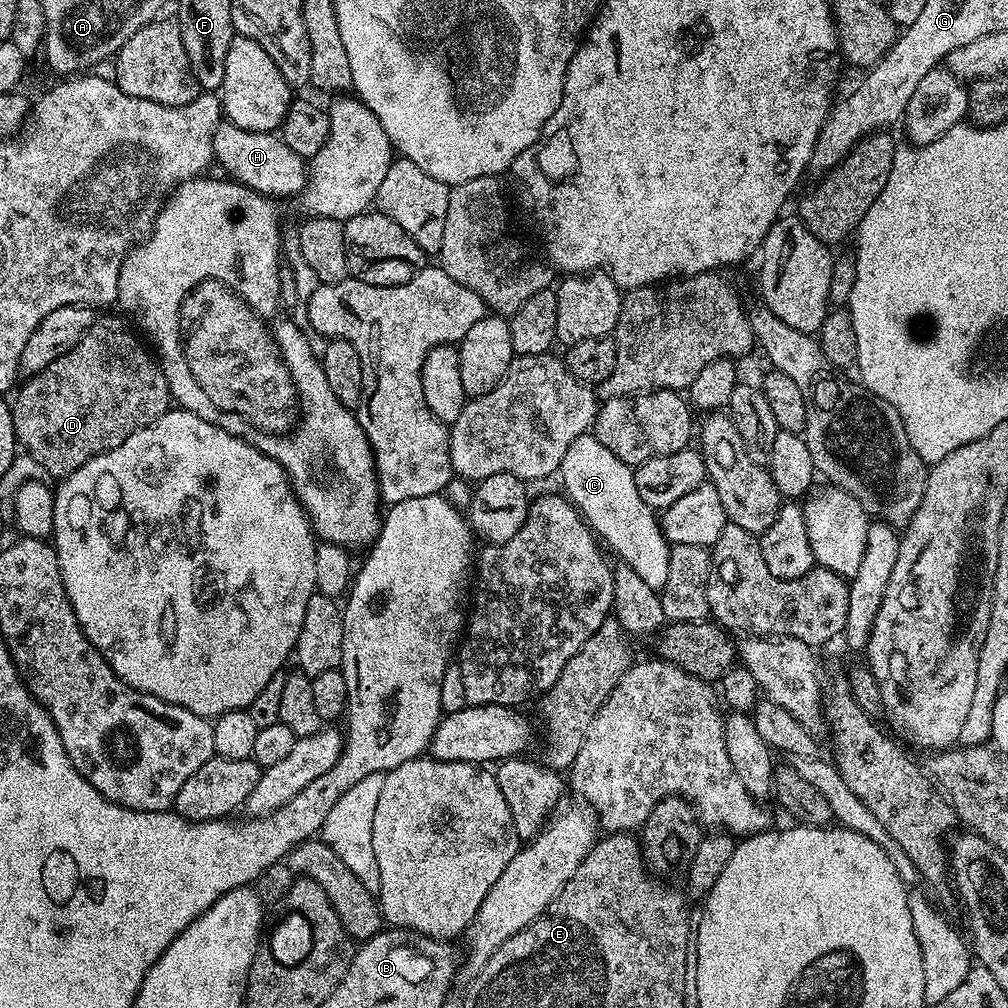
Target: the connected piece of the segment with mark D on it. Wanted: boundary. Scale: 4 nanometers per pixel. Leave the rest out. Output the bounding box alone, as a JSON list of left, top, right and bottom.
[11,316,170,478]

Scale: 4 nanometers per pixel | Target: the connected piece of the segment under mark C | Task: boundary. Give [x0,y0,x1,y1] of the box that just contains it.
[558,432,671,592]

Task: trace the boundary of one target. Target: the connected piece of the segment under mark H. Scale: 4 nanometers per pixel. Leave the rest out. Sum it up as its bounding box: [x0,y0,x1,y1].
[212,122,308,198]

